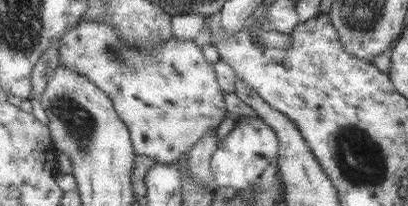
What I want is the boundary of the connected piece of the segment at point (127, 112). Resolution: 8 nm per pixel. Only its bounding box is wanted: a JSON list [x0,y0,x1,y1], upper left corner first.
[58,19,229,164]

